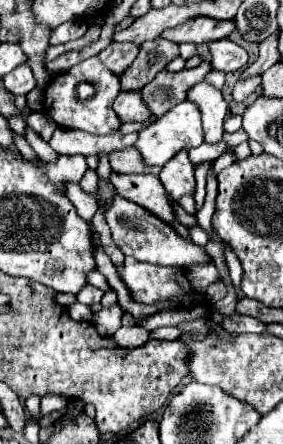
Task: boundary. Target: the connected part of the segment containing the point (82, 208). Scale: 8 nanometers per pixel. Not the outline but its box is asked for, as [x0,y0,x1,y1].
[67,183,97,221]

